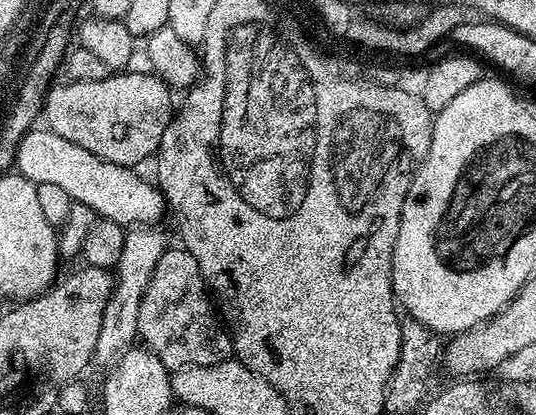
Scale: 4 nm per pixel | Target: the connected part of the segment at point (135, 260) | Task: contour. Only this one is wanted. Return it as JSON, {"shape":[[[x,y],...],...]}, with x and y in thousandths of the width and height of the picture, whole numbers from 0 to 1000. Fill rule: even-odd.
{"shape":[[[257,540],[235,561],[229,588],[229,617],[222,617],[215,643],[211,701],[200,723],[200,742],[192,752],[192,786],[185,790],[185,829],[177,855],[179,870],[216,875],[218,865],[250,831],[256,814],[256,773],[259,771],[259,733],[274,704],[274,684],[282,684],[282,655],[289,655],[289,636],[297,636],[297,617],[312,600],[308,564],[285,540]]]}

